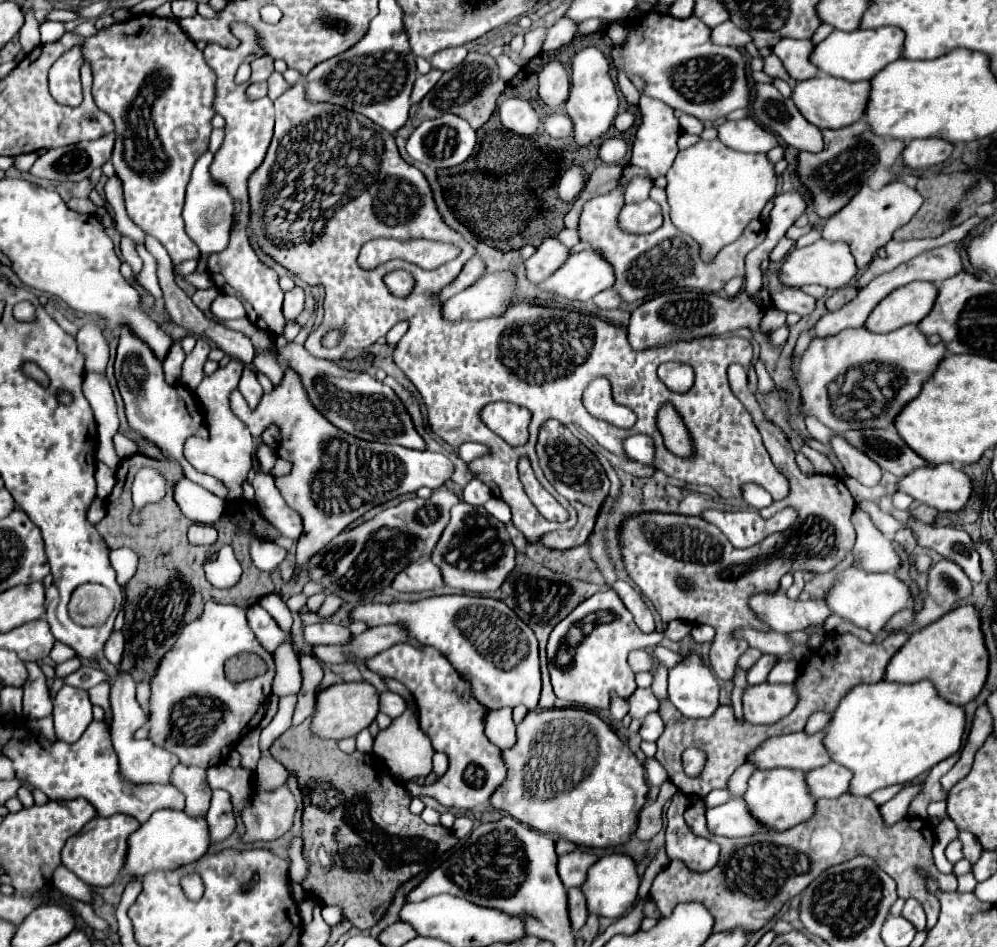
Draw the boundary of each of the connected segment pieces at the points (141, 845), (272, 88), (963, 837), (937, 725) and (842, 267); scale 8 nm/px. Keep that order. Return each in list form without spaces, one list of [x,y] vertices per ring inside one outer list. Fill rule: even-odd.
[[[157,810],[133,836],[129,838],[129,852],[127,852],[127,874],[129,876],[145,876],[145,872],[151,872],[153,868],[165,868],[173,870],[183,864],[189,864],[197,858],[201,858],[211,844],[209,838],[209,826],[205,816],[187,816],[185,810]]]
[[[273,72],[273,74],[269,76],[269,98],[271,98],[271,100],[279,98],[279,96],[281,96],[281,94],[283,94],[287,88],[289,88],[289,84],[285,82],[283,74]]]
[[[959,832],[959,840],[961,840],[963,846],[965,858],[971,864],[975,864],[979,860],[979,856],[981,856],[981,844],[979,844],[979,840],[971,832]]]
[[[929,680],[915,684],[877,682],[861,684],[841,700],[829,726],[825,746],[833,762],[853,770],[849,792],[869,796],[875,790],[907,784],[927,774],[935,764],[961,750],[965,734],[965,708],[941,698]]]
[[[819,238],[817,242],[805,248],[793,248],[787,254],[781,268],[781,282],[785,286],[801,288],[805,284],[819,284],[819,282],[803,282],[803,280],[821,280],[821,282],[825,280],[825,284],[819,284],[819,286],[829,288],[829,282],[831,282],[831,290],[837,290],[837,288],[847,286],[855,278],[855,274],[857,274],[857,264],[849,246],[845,242],[829,242],[829,240]]]

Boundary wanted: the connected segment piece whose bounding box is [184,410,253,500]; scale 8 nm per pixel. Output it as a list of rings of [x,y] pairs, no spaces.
[[[207,410],[205,420],[209,428],[209,439],[187,439],[184,444],[184,456],[197,470],[211,474],[227,484],[227,500],[241,498],[241,482],[247,478],[247,472],[253,464],[253,438],[247,432],[245,424],[237,420],[237,416],[231,410]]]

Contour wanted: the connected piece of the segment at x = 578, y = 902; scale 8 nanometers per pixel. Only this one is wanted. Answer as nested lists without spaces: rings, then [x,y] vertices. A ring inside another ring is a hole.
[[[569,888],[569,918],[573,918],[573,930],[583,928],[587,916],[587,902],[581,888]]]

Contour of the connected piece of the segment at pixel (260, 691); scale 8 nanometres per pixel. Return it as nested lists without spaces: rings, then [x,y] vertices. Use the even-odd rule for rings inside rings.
[[[207,602],[203,614],[187,624],[177,644],[161,660],[157,676],[151,682],[149,722],[151,740],[177,754],[181,764],[211,768],[227,760],[237,742],[263,718],[263,702],[271,694],[275,678],[275,656],[267,652],[247,624],[245,610],[231,604]],[[241,652],[259,654],[269,670],[263,676],[231,682],[225,678],[223,666],[231,656]]]

